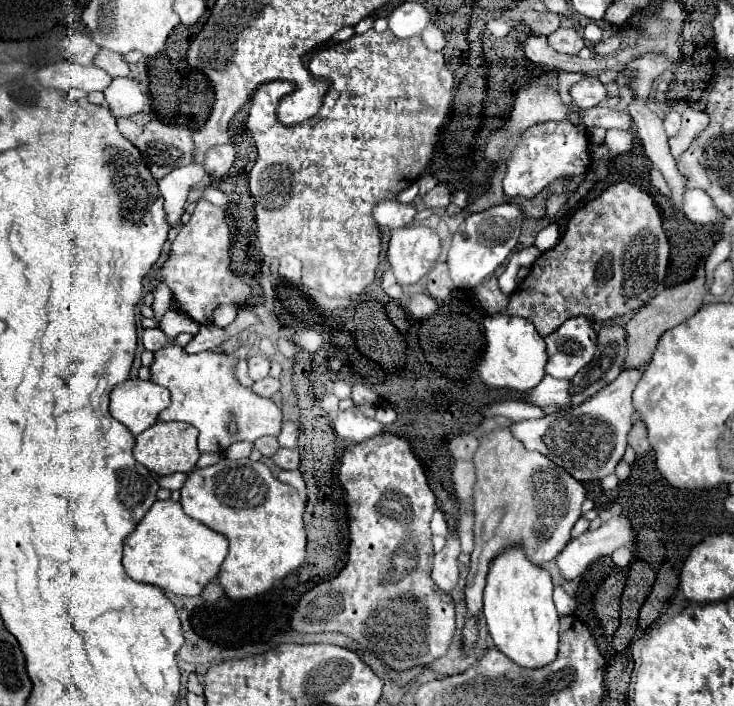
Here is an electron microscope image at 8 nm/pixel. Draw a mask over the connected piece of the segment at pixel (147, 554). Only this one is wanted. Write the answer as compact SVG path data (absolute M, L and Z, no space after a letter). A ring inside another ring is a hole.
M157 500L151 510L145 514L145 518L137 524L135 532L131 532L125 538L123 546L123 566L125 572L135 580L143 584L153 584L159 586L167 592L179 594L179 596L199 596L199 592L219 574L221 562L227 556L227 538L205 524L189 518L179 502L173 500Z

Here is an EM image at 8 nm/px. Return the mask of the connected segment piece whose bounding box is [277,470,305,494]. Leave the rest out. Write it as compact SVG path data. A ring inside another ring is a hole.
M293 470L293 472L281 472L277 478L279 478L281 482L285 482L285 484L293 486L297 492L305 494L305 482L303 482L303 476L301 476L299 470Z

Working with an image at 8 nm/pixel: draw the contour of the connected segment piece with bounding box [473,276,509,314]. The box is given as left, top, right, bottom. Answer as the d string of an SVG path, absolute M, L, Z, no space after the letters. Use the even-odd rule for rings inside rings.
M491 276L487 282L483 282L481 286L477 286L473 290L481 302L481 306L485 308L487 314L497 314L497 312L503 312L509 304L509 296L503 294L495 282L495 276Z

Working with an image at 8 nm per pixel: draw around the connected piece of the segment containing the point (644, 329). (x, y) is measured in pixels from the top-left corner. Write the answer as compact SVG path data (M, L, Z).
M701 262L701 264L697 264L695 274L689 280L685 280L683 284L677 284L677 286L669 286L663 292L659 292L647 306L643 306L635 314L635 318L631 318L627 322L627 364L625 364L625 368L645 366L651 360L663 332L681 324L683 320L687 320L691 314L695 314L703 306L703 302L707 298L705 280L707 280L705 278L705 264Z

